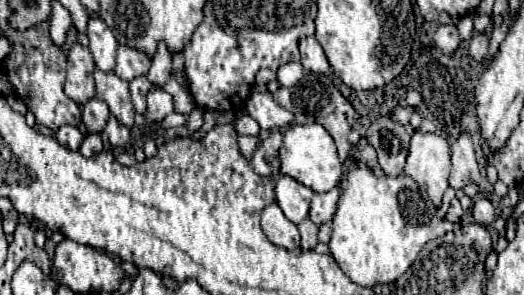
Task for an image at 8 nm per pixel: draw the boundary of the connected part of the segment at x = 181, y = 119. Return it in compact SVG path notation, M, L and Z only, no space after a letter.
M171 112L169 116L165 116L161 120L161 126L163 128L179 128L179 126L185 126L189 120L189 114L179 114L179 112Z

